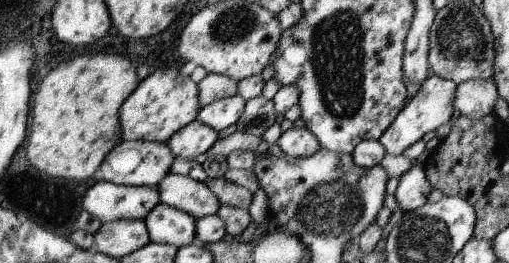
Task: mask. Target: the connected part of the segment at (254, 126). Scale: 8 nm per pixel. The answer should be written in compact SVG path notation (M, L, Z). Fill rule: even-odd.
M264 95L245 103L245 111L236 123L238 130L263 138L265 132L277 121L275 104Z

